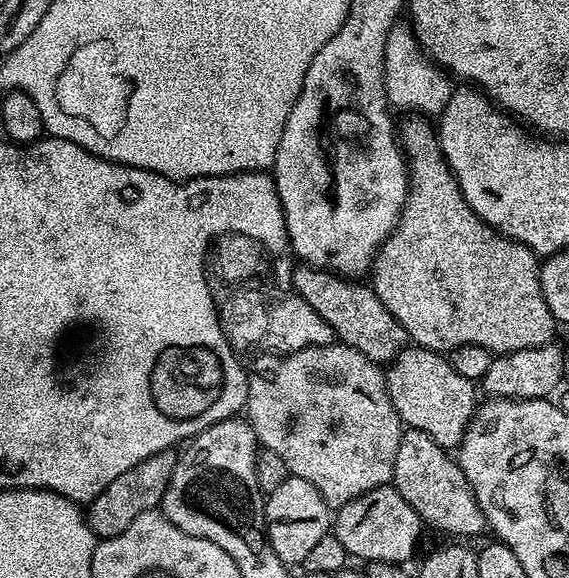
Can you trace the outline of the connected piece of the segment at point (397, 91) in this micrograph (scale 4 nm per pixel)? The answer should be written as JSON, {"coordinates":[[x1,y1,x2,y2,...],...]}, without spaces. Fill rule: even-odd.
{"coordinates":[[401,23,394,25,391,35,387,35,385,48,385,94,390,106,394,110,413,109,409,111,421,115,439,115,447,107,454,88,450,74,429,60,414,37,412,28]]}

